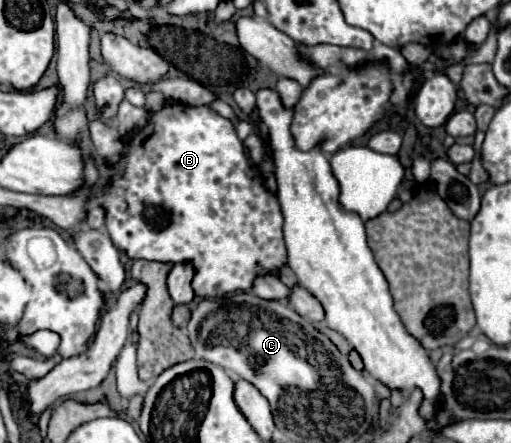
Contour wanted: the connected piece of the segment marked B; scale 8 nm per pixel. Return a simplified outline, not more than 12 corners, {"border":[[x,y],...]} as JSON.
{"border":[[166,102],[98,166],[130,260],[200,298],[286,266],[234,124]]}

